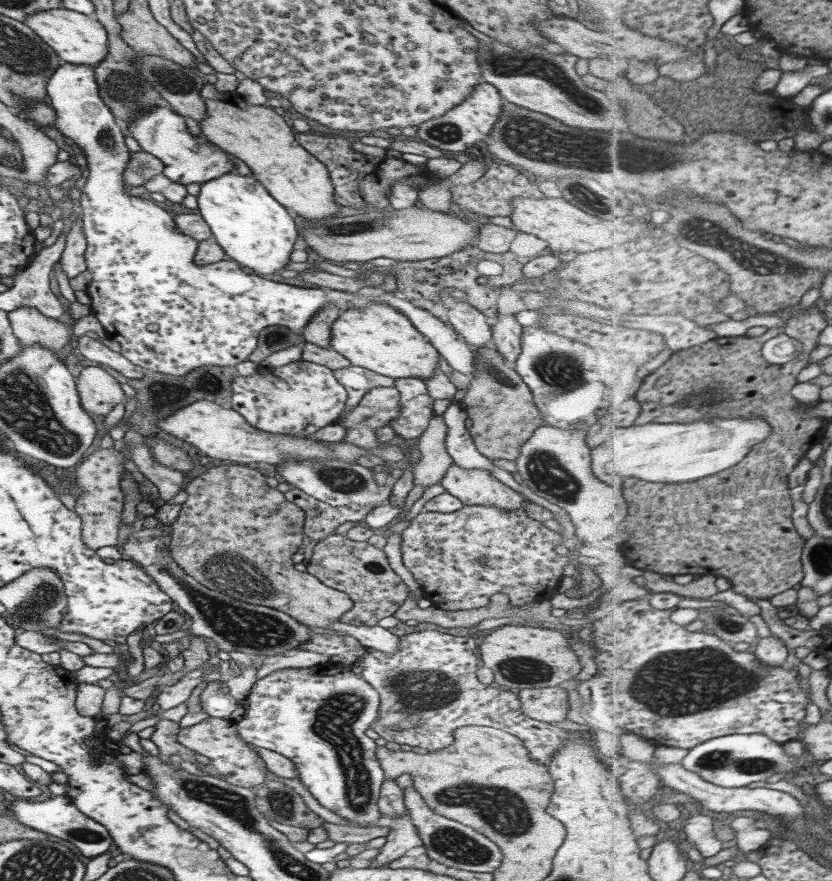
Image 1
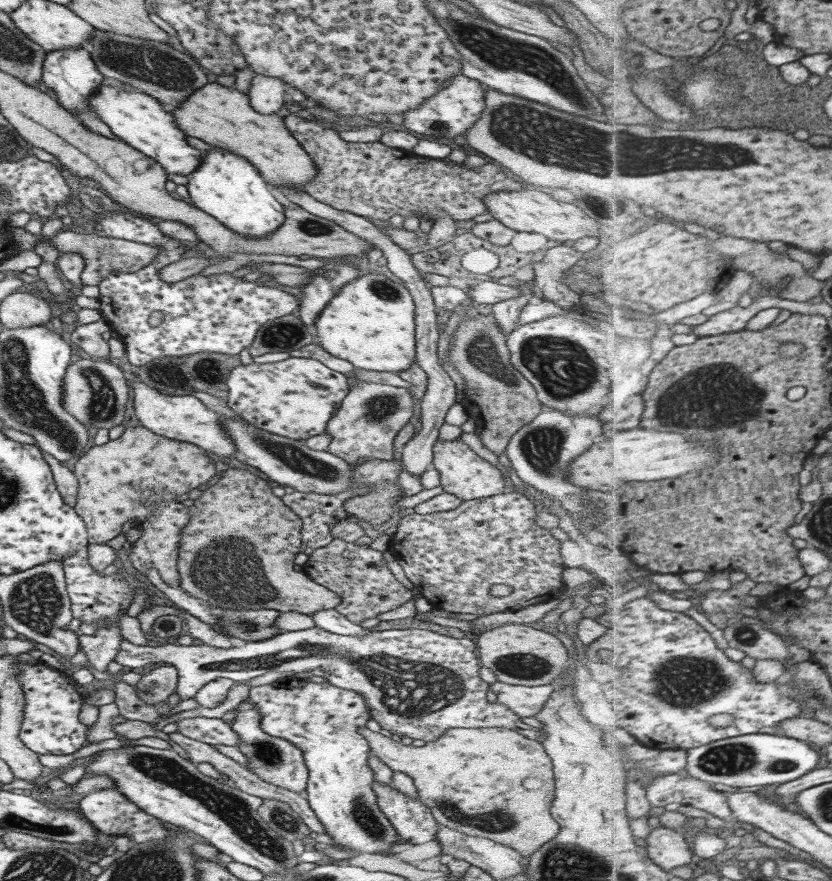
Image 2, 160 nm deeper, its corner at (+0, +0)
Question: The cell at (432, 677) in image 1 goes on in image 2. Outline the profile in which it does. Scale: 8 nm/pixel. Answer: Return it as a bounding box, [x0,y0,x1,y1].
[113,626,542,742]

